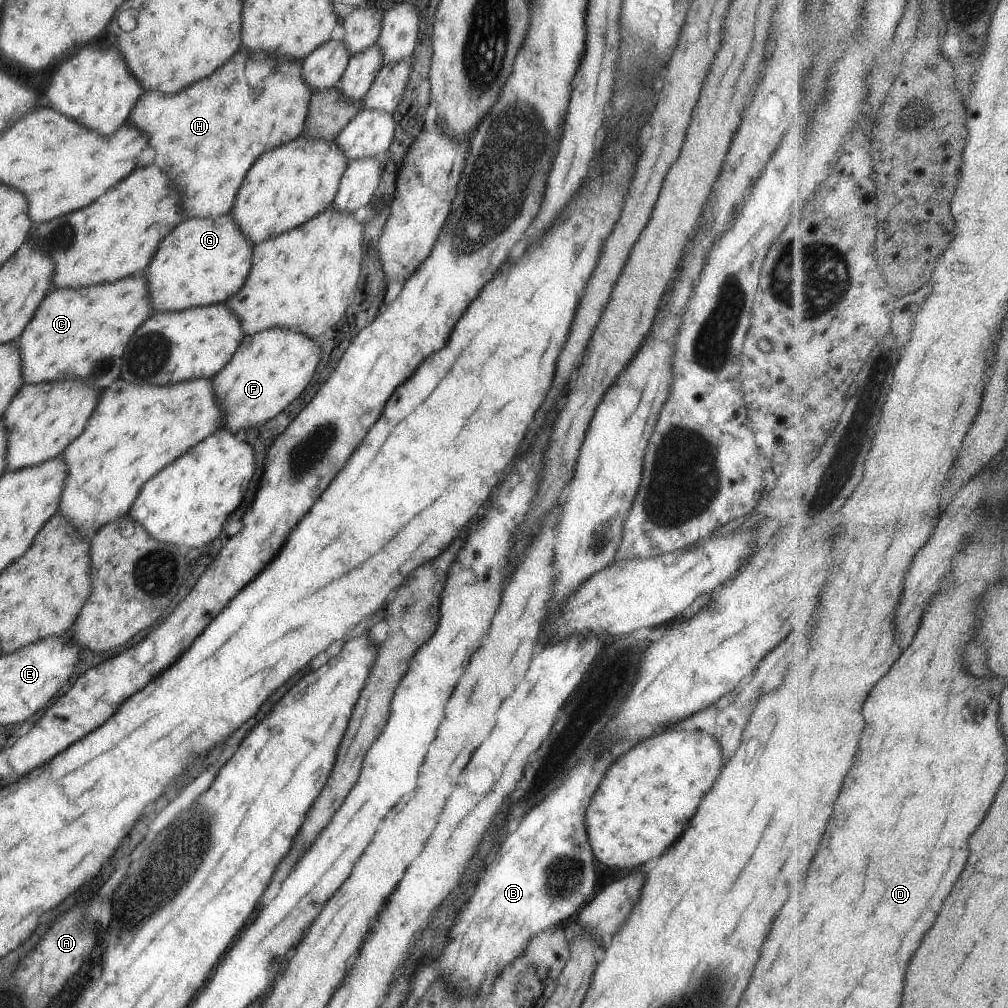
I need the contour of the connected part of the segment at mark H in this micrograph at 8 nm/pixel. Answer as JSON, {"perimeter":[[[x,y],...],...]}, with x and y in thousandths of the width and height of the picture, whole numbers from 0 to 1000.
{"perimeter":[[[237,50],[237,52],[233,52],[233,54],[235,54],[235,62],[229,62],[229,60],[225,60],[225,62],[221,63],[221,65],[217,65],[217,67],[215,67],[213,71],[209,71],[209,75],[205,75],[205,77],[201,77],[201,79],[193,81],[191,85],[186,85],[186,87],[182,87],[180,91],[176,91],[176,93],[172,93],[172,95],[166,95],[166,93],[158,93],[158,91],[152,91],[152,89],[148,89],[148,91],[142,91],[142,93],[140,93],[140,97],[137,97],[136,101],[134,101],[134,105],[132,105],[132,109],[130,109],[130,113],[128,113],[128,121],[130,121],[130,123],[132,123],[134,127],[138,127],[138,129],[142,129],[142,131],[146,131],[146,133],[148,133],[148,141],[146,141],[146,149],[148,149],[148,151],[152,149],[152,151],[150,151],[150,155],[148,155],[148,163],[152,161],[154,165],[162,167],[162,169],[166,171],[166,175],[170,177],[170,181],[172,181],[172,183],[174,183],[174,185],[178,187],[178,194],[182,194],[182,210],[184,210],[184,214],[193,214],[197,216],[203,216],[203,215],[214,215],[220,213],[221,211],[227,211],[227,208],[230,207],[230,202],[233,193],[235,192],[235,189],[239,185],[241,176],[243,175],[245,168],[251,163],[251,161],[253,161],[253,157],[255,157],[255,155],[257,155],[257,153],[259,153],[261,150],[273,147],[275,144],[284,142],[285,140],[288,140],[290,137],[293,137],[295,134],[299,133],[302,126],[302,121],[305,115],[305,106],[308,100],[309,91],[308,91],[308,85],[300,78],[300,69],[298,67],[299,62],[290,61],[289,59],[283,57],[283,58],[277,58],[277,60],[283,59],[283,62],[279,62],[279,63],[277,63],[277,62],[273,62],[275,58],[269,58],[269,55],[267,55],[267,58],[261,58],[261,60],[269,60],[269,63],[267,63],[267,71],[265,71],[265,69],[259,69],[259,71],[263,71],[265,75],[263,75],[263,77],[259,77],[257,81],[253,81],[255,85],[249,85],[249,83],[247,83],[247,79],[245,79],[245,69],[243,69],[245,65],[249,67],[249,63],[251,63],[251,62],[247,62],[247,54],[249,54],[249,52],[243,52],[243,50],[239,52],[239,50]]]}

